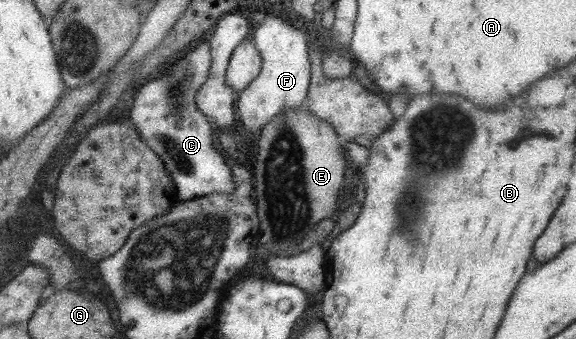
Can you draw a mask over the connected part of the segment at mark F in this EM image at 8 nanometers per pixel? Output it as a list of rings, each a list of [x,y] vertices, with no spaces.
[[[268,16],[264,21],[251,27],[249,38],[258,50],[261,70],[258,77],[235,97],[236,122],[240,121],[248,131],[252,133],[260,132],[271,119],[274,119],[284,109],[289,109],[289,107],[295,109],[295,107],[305,104],[311,68],[306,47],[306,44],[308,44],[306,41],[307,35],[308,33],[304,33],[304,30],[300,31],[293,26],[289,26],[276,16]]]

